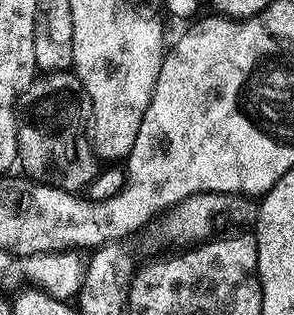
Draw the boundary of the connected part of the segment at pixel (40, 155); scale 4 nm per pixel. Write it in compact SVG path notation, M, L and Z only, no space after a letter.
M53 72L36 77L24 92L17 110L19 131L18 165L32 183L52 186L68 192L86 191L87 185L99 175L100 159L91 144L91 101L79 79L71 72Z

